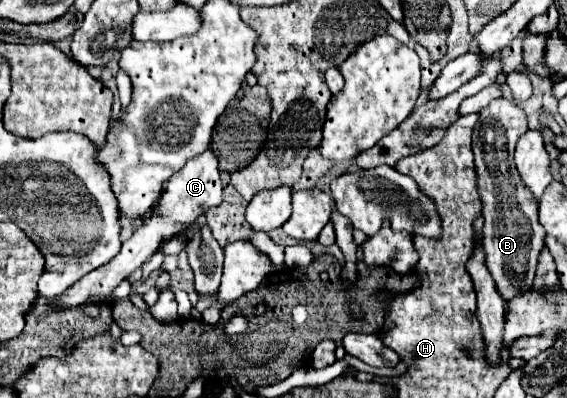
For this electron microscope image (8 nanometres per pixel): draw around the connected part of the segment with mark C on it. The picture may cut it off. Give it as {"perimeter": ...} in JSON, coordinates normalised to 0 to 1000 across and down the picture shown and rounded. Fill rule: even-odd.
{"perimeter":[[[363,374],[346,399],[335,399],[321,420],[321,430],[314,430],[310,440],[300,445],[300,455],[293,460],[293,475],[279,505],[279,520],[268,530],[268,545],[257,550],[254,565],[226,606],[215,611],[212,636],[187,666],[159,681],[152,696],[145,696],[131,721],[123,721],[109,741],[109,751],[106,751],[109,771],[120,771],[120,776],[138,771],[152,751],[190,756],[198,731],[208,721],[208,711],[226,701],[243,671],[250,671],[250,661],[257,661],[282,626],[282,611],[289,601],[303,601],[307,590],[321,585],[328,570],[335,570],[356,535],[363,535],[374,520],[384,520],[384,510],[392,510],[392,495],[395,495],[395,470],[388,455],[384,399],[377,394],[374,374]]]}

